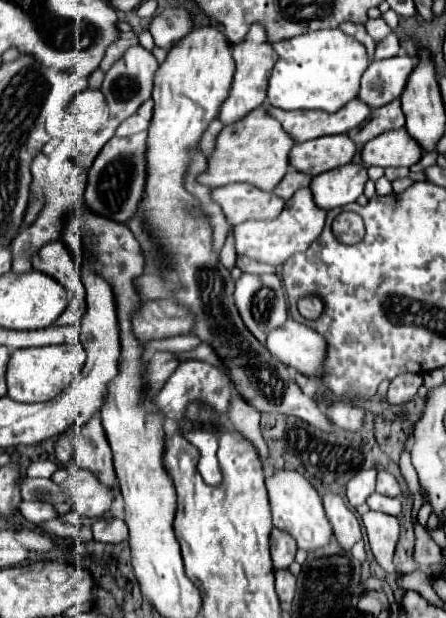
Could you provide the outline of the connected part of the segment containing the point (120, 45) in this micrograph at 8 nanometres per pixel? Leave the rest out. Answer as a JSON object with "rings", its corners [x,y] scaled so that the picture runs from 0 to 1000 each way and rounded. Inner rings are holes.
{"rings":[[[309,60],[296,61],[271,61],[258,70],[251,70],[242,79],[238,79],[238,86],[233,86],[233,95],[229,95],[229,102],[224,102],[224,112],[229,115],[238,115],[247,105],[253,105],[274,89],[278,83],[287,79],[287,73],[305,73],[312,71]]]}

